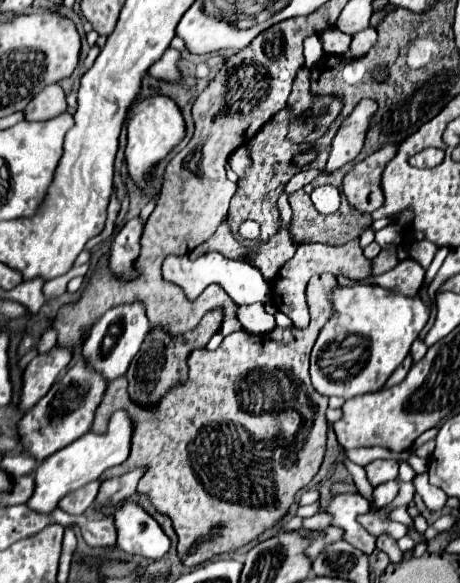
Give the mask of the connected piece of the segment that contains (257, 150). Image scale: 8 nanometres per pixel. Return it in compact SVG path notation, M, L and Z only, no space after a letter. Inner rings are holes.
M285 106L283 110L279 110L249 142L247 142L247 150L249 150L249 158L251 158L251 164L249 168L245 170L245 176L243 180L239 180L239 190L237 194L233 196L231 200L231 210L229 210L229 226L233 228L233 234L235 238L245 244L245 246L261 246L269 240L269 236L273 236L275 232L279 232L281 228L281 216L279 216L279 208L277 208L277 198L281 196L283 192L283 186L299 172L297 166L291 164L291 158L293 154L299 152L299 144L291 142L287 138L287 130L289 130L289 124L291 124L293 116L291 116L291 110ZM245 218L251 218L251 220L257 220L261 222L261 236L253 242L245 242L239 238L237 234L237 228L239 224L245 220Z

